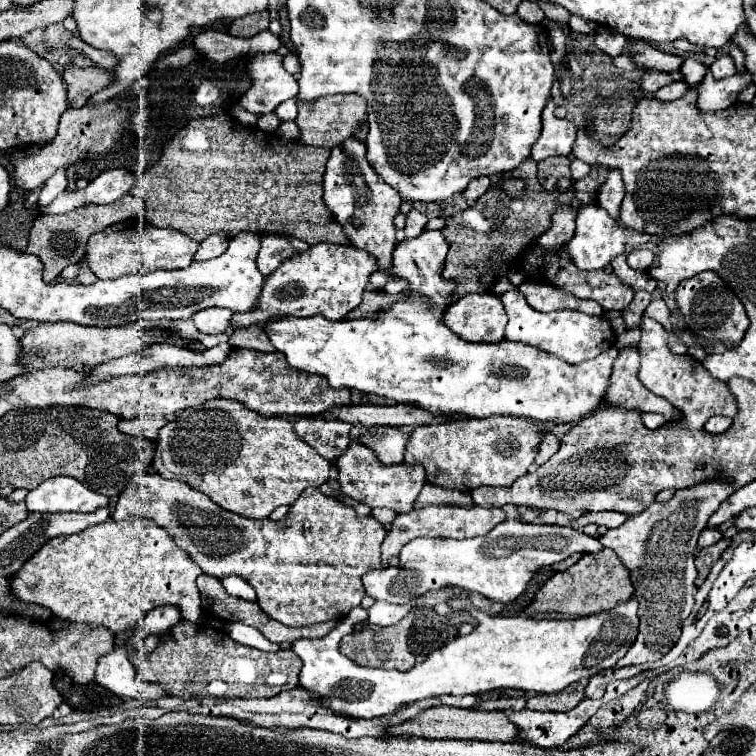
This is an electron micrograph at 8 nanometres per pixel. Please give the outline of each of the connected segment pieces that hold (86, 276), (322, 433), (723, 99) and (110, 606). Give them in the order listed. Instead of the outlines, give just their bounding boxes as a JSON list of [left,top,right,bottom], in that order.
[[75,259,97,285],[293,417,353,461],[697,66,755,111],[11,517,201,633]]

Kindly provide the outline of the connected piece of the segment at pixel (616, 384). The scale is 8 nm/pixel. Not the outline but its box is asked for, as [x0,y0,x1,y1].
[605,347,681,421]

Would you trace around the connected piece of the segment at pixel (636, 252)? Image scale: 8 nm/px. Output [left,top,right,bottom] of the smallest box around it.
[627,249,653,269]

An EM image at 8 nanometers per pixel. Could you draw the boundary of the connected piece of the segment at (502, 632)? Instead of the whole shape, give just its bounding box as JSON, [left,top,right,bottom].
[291,599,637,719]

